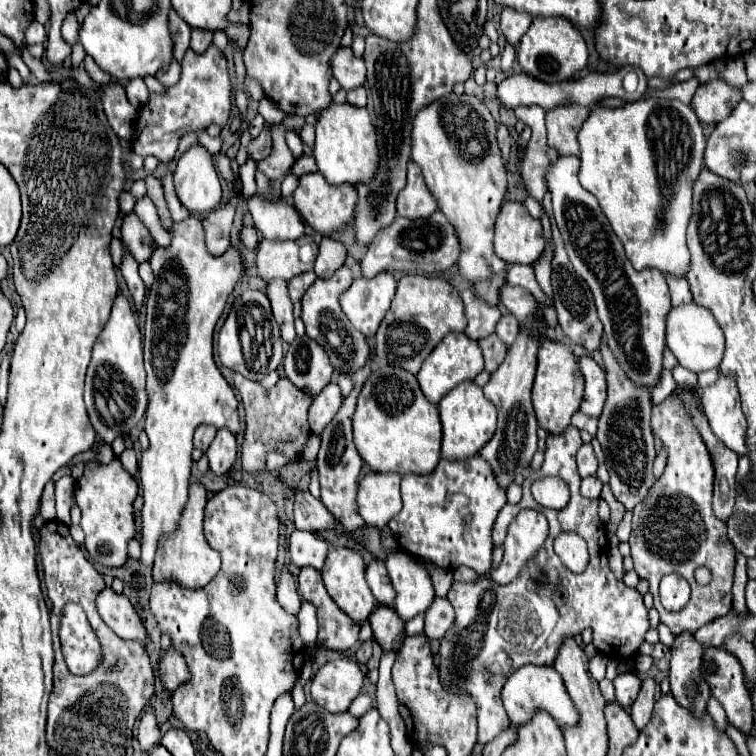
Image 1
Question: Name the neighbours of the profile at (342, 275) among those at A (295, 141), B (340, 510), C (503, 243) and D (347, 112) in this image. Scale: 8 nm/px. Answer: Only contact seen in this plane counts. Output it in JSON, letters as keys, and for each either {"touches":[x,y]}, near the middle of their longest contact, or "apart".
{"A":"apart","B":{"touches":[364,363]},"C":"apart","D":"apart"}

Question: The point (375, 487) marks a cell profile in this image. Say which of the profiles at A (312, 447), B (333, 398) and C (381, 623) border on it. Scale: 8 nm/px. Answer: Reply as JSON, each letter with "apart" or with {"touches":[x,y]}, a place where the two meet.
{"A":"apart","B":"apart","C":"apart"}

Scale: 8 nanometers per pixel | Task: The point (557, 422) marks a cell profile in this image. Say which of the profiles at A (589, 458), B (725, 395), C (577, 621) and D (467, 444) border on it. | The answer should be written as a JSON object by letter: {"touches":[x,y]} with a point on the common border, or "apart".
{"A":"apart","B":"apart","C":{"touches":[559,432]},"D":"apart"}

